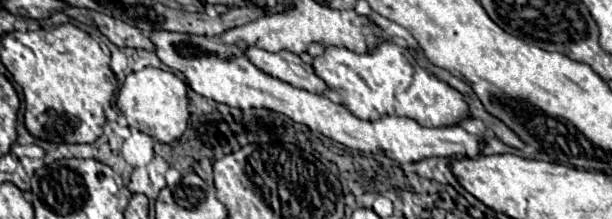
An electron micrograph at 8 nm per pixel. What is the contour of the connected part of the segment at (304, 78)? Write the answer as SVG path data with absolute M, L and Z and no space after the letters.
M252 47L246 51L250 61L262 69L264 73L282 79L294 87L312 91L316 95L322 95L328 87L324 87L324 81L312 71L312 65L304 63L298 55L290 51L280 51L280 53L268 53L264 49Z

